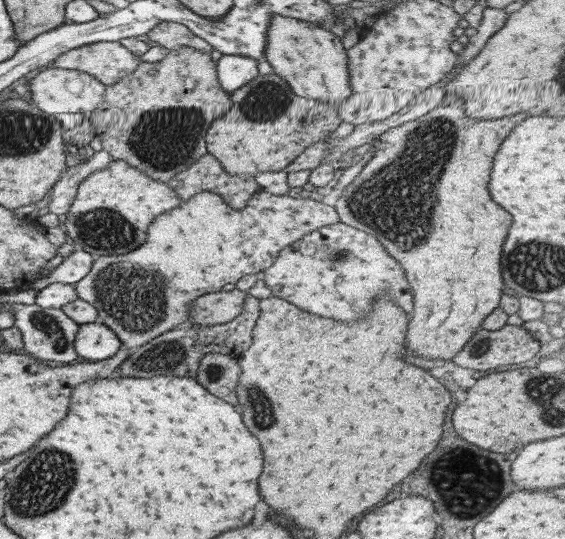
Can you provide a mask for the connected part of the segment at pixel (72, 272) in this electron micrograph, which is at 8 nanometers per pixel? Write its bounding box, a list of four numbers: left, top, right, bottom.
[31,248,93,292]

